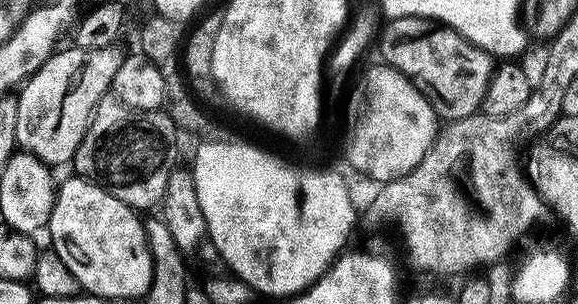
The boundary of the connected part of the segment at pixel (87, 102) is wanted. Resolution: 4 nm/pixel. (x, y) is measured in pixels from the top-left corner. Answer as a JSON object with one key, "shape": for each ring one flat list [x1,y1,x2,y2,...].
{"shape":[[118,45,92,50,70,49,63,51,60,49,52,53,46,64,22,83,23,91,18,91,17,94,19,103,17,104,16,143,24,151,35,154,52,168,58,168,62,162,70,163,74,159,77,148,89,128,91,117,95,114,97,104,102,98,108,97,113,76,117,76,117,68,121,68,125,57,124,51,119,51]]}

